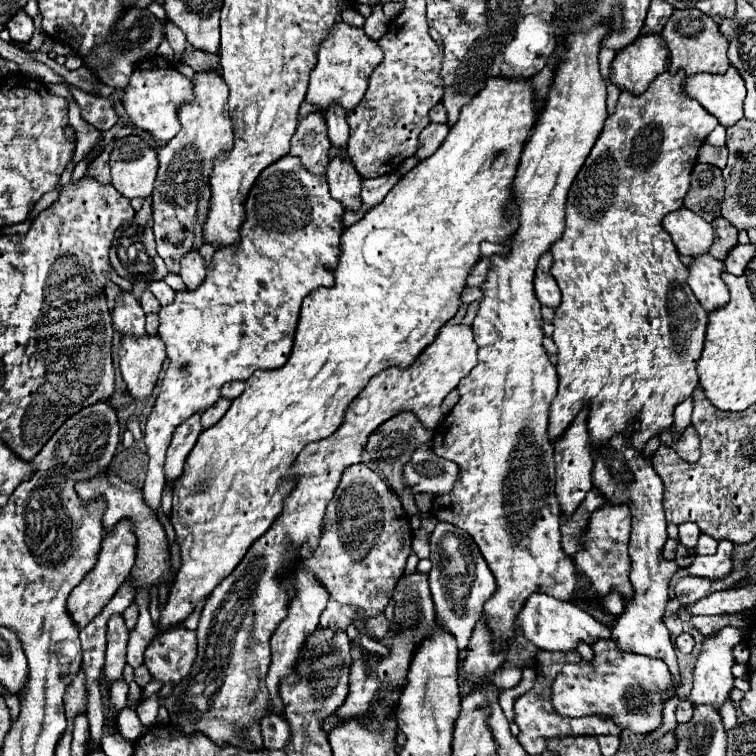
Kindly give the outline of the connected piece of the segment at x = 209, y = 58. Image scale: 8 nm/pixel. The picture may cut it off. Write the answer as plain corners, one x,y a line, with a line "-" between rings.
190,44
186,46
186,52
184,52
184,64
188,64
190,68
194,68
196,72
204,72
204,70
210,70
210,72
216,72
220,66
220,58
218,54
206,54
206,52
200,52
196,48
192,48

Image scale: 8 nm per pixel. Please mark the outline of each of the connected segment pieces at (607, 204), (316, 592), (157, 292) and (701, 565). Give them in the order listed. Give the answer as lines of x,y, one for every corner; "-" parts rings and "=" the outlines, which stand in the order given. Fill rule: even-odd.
662,72
642,94
622,90
616,110
608,114
576,184
568,192
566,228
562,238
550,246
554,258
550,272
562,290
552,334
558,346
556,370
560,380
558,396
550,406
548,436
552,442
576,418
582,404
590,404
592,444
604,444
622,432
630,436
634,448
642,450
648,438
674,422
674,408
698,386
696,360
704,346
708,314
686,284
688,268
680,262
670,234
662,228
662,216
682,208
698,150
718,120
684,92
684,84
686,74
-
632,420
640,420
640,430
628,430
=
302,564
296,568
296,574
292,574
292,584
294,584
294,598
288,606
288,616
278,624
276,632
270,638
270,650
272,650
272,662
266,674
266,688
270,692
270,704
272,704
272,714
282,714
284,712
284,704
280,700
280,680
284,676
290,676
292,672
296,672
296,664
302,652
302,646
306,644
308,636
318,628
318,618
322,614
322,610
326,608
328,602
328,592
322,588
322,584
318,580
312,580
312,576
308,576
302,570
=
160,280
160,282
152,282
152,284
148,284
148,290
160,300
160,306
172,304
172,300
174,300
174,290
172,290
170,286
166,286
162,280
=
722,540
718,544
718,552
714,556
696,556
688,566
688,574
692,576
708,576
712,580
726,576
732,570
732,542

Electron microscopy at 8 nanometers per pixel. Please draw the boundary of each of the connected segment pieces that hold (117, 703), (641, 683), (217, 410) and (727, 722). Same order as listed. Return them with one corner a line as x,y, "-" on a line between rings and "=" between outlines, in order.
118,680
110,686
110,706
112,710
120,712
126,706
126,694
128,694
128,686
124,680
=
612,638
596,640
592,644
592,662
564,664
562,672
552,682
552,706
560,716
612,716
624,732
642,734
642,730
656,730
662,724
662,694
670,692
672,676
662,660
640,654
620,652
=
220,398
214,406
210,406
208,410
204,410
204,412
202,412
202,426
204,426
204,428
214,426
214,424
226,414
226,410
230,408
230,404
232,404
232,400
=
732,700
724,702
724,706
720,708
720,716
722,716
722,724
726,730
732,730
736,726
736,708

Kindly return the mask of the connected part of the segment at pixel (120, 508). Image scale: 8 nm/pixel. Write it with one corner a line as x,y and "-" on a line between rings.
102,474
96,476
88,482
78,482
76,484
76,492
80,494
82,500
92,500
96,496
104,496
106,498
106,514
104,514
104,528
112,530
112,526
116,522
120,522
122,518
130,518
134,522
134,534
138,538
138,550
136,550
136,566
132,570
132,578
136,580
136,586
144,586
150,588
152,584
158,584
162,576
166,576
170,580
170,562
168,562
168,544
166,544
166,534
164,534
164,526
160,524
158,516
146,506
142,492
128,484
122,482
120,478
116,478
114,474

